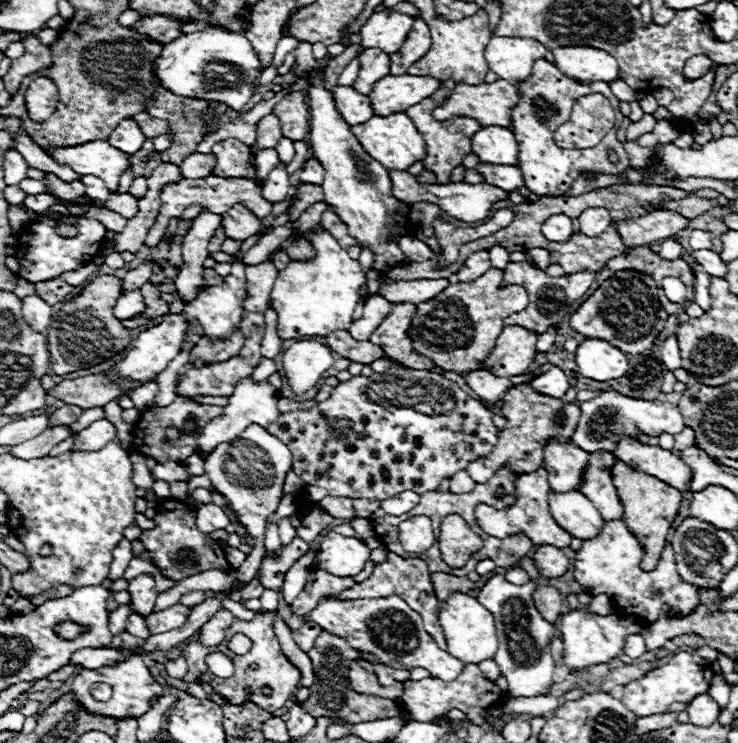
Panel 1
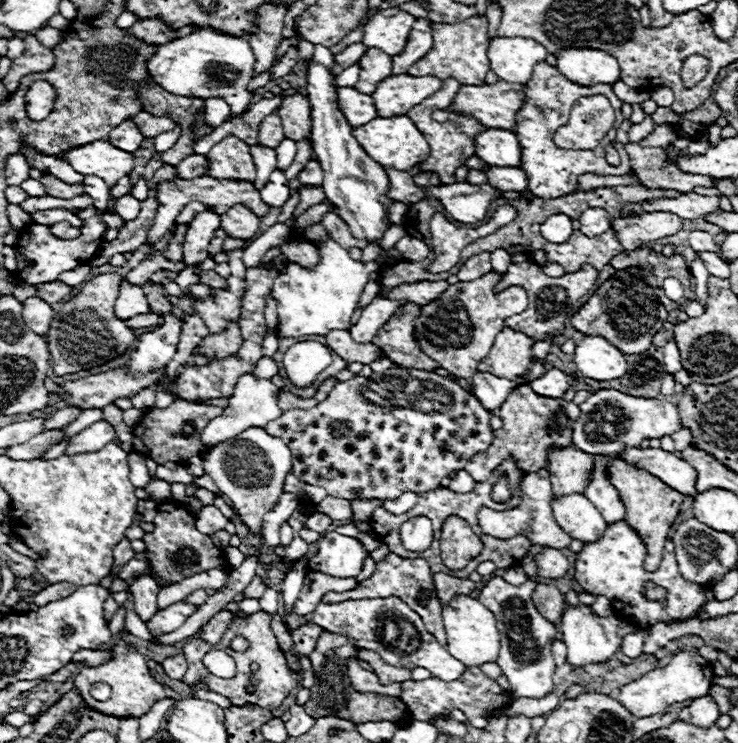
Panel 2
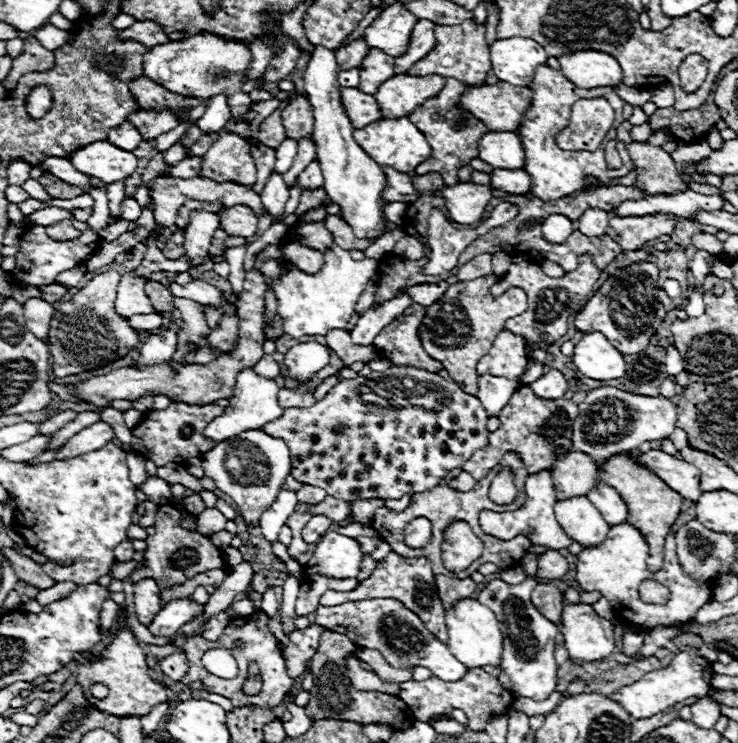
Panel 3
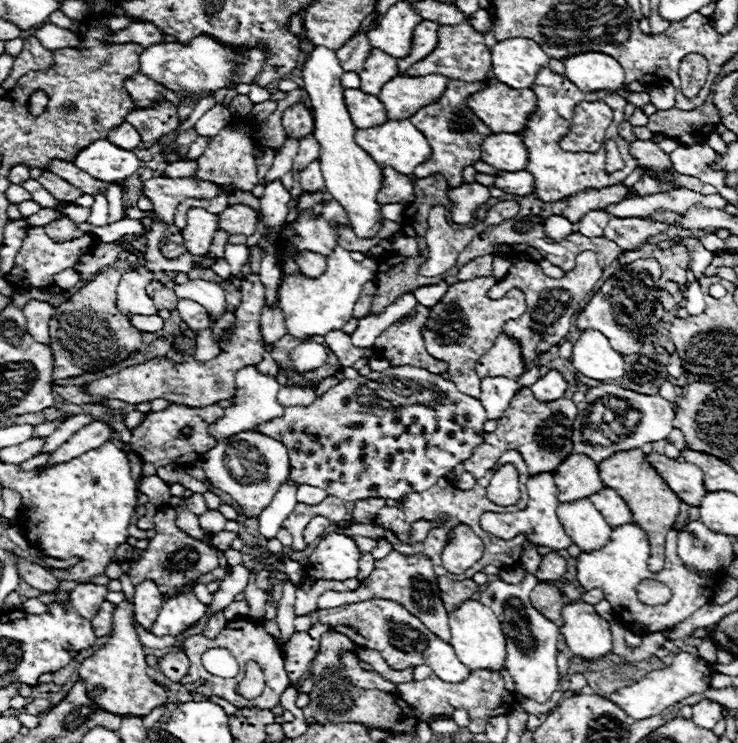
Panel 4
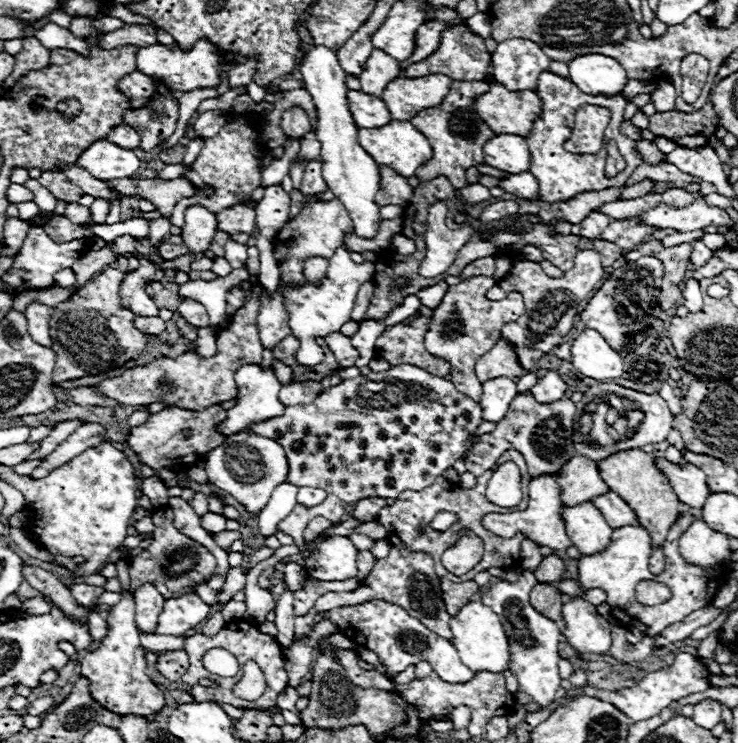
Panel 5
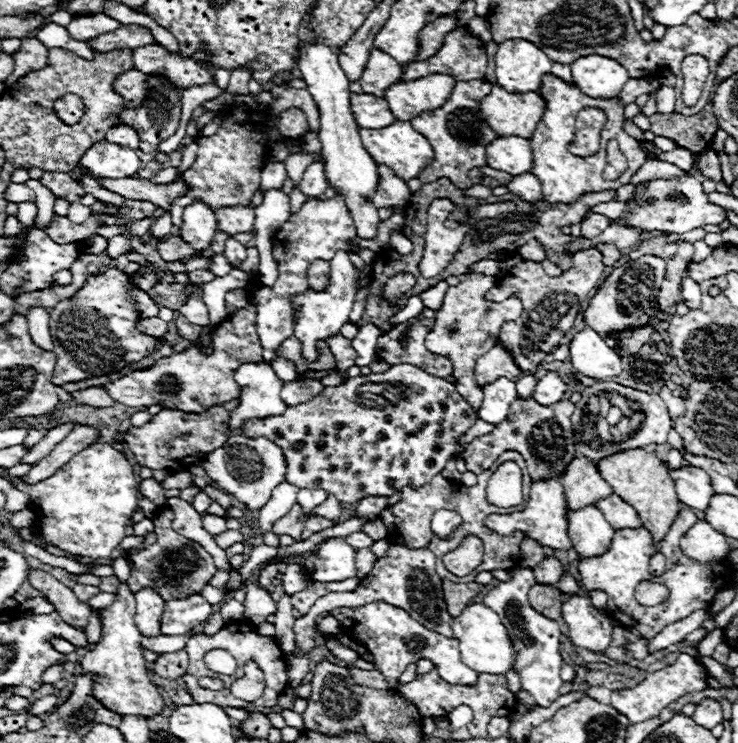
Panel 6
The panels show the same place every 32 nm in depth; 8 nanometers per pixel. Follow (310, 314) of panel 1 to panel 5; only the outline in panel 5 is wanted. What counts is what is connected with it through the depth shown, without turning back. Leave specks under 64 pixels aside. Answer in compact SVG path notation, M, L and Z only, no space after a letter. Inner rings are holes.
M336 248L336 252L328 258L328 270L326 276L320 280L320 284L306 282L300 288L284 288L284 306L288 312L288 326L292 330L292 336L298 340L314 340L316 336L328 336L328 332L338 332L352 314L358 290L364 282L372 280L376 272L374 262L362 262L356 264L350 260L350 252L344 248Z

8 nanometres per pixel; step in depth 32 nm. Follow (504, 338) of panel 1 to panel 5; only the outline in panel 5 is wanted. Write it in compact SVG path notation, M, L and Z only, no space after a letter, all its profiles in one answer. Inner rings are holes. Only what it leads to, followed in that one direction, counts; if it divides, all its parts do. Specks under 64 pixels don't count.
M498 338L494 348L488 350L484 356L480 356L480 360L476 362L476 376L480 382L484 382L488 378L498 378L498 376L516 380L524 372L526 370L522 368L522 364L518 360L516 348L510 342L506 342L504 338Z

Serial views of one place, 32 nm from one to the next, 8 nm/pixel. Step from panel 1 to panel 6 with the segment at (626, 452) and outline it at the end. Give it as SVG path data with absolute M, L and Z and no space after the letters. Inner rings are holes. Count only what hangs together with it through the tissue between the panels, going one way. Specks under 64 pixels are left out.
M666 464L666 468L668 468L670 478L674 480L676 494L678 494L678 500L680 500L682 504L686 504L686 506L690 506L690 508L698 508L698 510L702 510L704 506L708 506L710 498L714 496L714 490L712 490L712 486L710 486L710 478L708 478L708 474L706 474L702 468L682 466L682 468L674 470L674 468L670 468L668 464Z

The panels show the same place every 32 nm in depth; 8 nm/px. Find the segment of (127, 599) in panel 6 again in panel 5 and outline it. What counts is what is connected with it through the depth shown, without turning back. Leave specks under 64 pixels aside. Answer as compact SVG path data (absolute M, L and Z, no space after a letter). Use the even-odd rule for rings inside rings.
M122 590L122 600L110 610L110 632L104 636L98 650L86 654L80 660L80 676L90 682L90 696L100 704L100 666L108 666L108 710L120 716L150 716L166 706L164 692L146 676L144 648L140 646L140 634L134 622L134 600Z

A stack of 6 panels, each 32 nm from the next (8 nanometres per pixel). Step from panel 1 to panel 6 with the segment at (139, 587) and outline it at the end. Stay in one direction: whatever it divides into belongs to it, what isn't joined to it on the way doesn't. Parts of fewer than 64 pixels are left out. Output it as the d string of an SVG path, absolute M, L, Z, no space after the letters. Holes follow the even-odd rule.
M142 588L134 594L136 598L136 626L144 636L160 634L160 616L164 612L162 596L152 588Z

